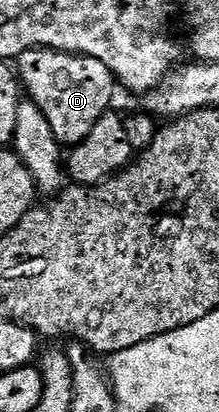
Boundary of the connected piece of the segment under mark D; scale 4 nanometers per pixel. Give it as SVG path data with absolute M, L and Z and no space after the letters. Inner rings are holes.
M29 49L16 58L16 73L28 92L29 100L38 105L62 147L79 145L111 108L116 82L112 71L100 59L81 57L79 53L61 53L55 49Z

